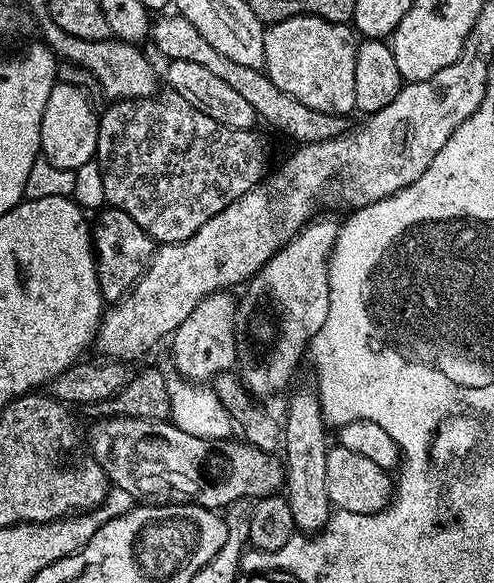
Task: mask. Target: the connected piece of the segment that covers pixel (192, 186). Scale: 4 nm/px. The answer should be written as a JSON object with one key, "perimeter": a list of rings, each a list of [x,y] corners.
{"perimeter":[[[164,89],[150,98],[124,98],[110,103],[107,111],[99,114],[99,135],[94,161],[101,168],[107,202],[114,209],[124,210],[156,243],[184,242],[197,232],[217,212],[229,208],[245,192],[264,181],[263,169],[267,154],[263,142],[254,129],[234,130],[213,116],[205,116],[185,96],[173,89]]]}

